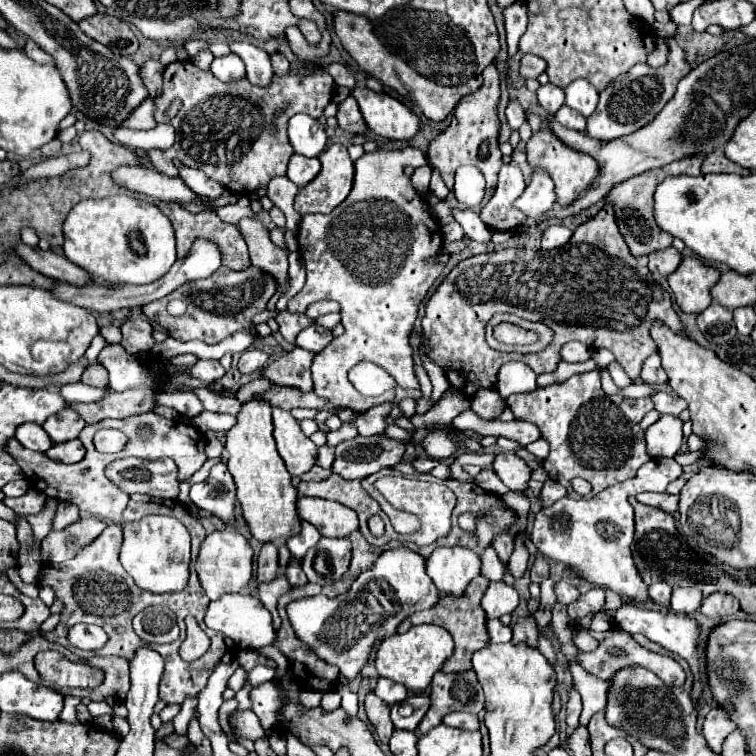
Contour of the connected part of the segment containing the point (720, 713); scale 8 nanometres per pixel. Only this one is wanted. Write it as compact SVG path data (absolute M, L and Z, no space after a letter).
M724 708L710 710L706 720L704 720L704 726L702 726L702 734L704 734L706 742L718 754L722 750L722 744L724 744L726 736L734 730L736 730L736 724L730 720L730 714Z

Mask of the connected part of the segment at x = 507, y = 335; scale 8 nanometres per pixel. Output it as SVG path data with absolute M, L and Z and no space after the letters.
M500 324L496 328L494 336L496 336L496 340L500 340L500 342L508 345L527 345L538 340L538 335L534 334L534 332L522 330L522 328L512 326L512 324Z

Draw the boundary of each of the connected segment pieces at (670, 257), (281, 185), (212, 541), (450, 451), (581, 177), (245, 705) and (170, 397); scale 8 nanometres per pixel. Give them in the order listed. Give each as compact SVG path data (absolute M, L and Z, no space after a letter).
M670 246L670 248L666 248L666 250L652 252L648 258L650 258L648 270L650 270L652 274L668 276L668 274L672 274L672 272L678 268L678 264L680 264L680 260L682 260L682 254L680 254L674 246Z
M278 176L268 184L268 198L274 202L274 206L278 206L286 214L292 232L298 230L298 224L302 218L292 206L296 194L298 194L298 186L294 182L290 182L288 176Z
M216 530L206 536L200 556L196 560L196 572L200 576L202 588L210 600L218 600L222 594L240 592L252 578L252 546L236 530Z
M434 428L428 432L428 436L420 442L424 452L434 460L446 460L456 454L458 444L450 438L450 434L444 428Z
M546 122L542 124L542 128L536 134L532 134L532 138L526 144L526 152L528 152L530 166L534 166L534 168L540 166L550 172L550 176L556 184L556 196L558 196L560 204L570 204L586 186L590 186L594 182L594 178L598 174L598 162L592 156L576 152L570 146L566 146L562 140L558 140Z
M246 680L246 684L244 685L244 688L239 690L239 692L236 693L235 698L238 701L238 707L236 710L244 711L246 709L249 709L251 706L251 700L250 700L250 690L252 690L252 685L248 680Z
M159 392L155 393L153 398L158 405L172 406L172 408L176 408L182 416L186 414L188 418L194 418L196 414L202 412L202 402L190 392L170 394Z

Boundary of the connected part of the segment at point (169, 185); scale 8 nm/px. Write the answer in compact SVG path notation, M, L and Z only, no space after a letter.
M120 166L112 172L112 180L118 186L166 202L190 202L198 198L180 178L168 178L150 166Z

